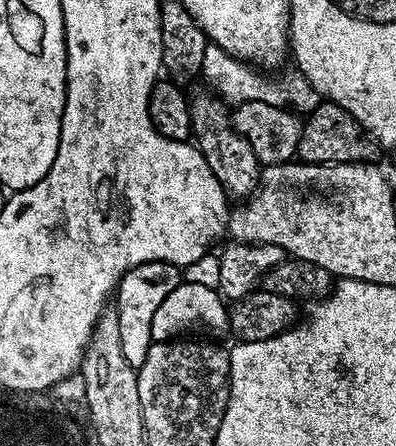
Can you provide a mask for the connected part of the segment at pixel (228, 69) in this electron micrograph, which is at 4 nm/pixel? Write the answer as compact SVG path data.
M210 42L207 50L203 50L203 66L199 73L200 79L205 79L209 83L206 84L208 91L212 92L214 96L218 96L225 104L236 106L247 102L267 102L267 106L279 106L280 108L296 110L301 114L308 114L314 112L318 104L322 103L323 97L305 81L300 72L290 70L286 76L273 75L277 74L266 74L264 71L258 70L254 65L246 64L244 60L227 54L227 50L223 50L218 44Z

